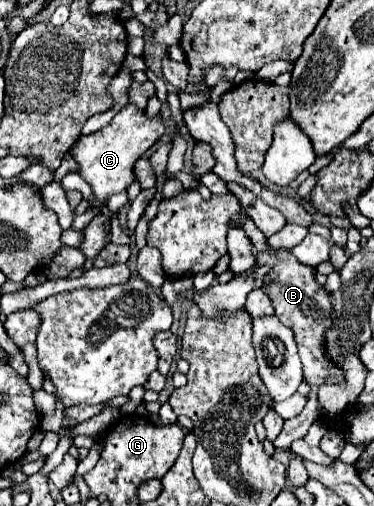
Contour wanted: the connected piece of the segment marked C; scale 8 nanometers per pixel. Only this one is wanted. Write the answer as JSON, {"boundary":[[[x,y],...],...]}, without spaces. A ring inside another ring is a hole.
{"boundary":[[[127,104],[115,118],[101,130],[79,138],[73,146],[73,156],[79,162],[79,174],[91,184],[99,200],[111,198],[113,194],[125,190],[133,180],[135,162],[165,134],[165,124],[161,116],[149,118],[145,110],[139,110],[135,104]]]}

